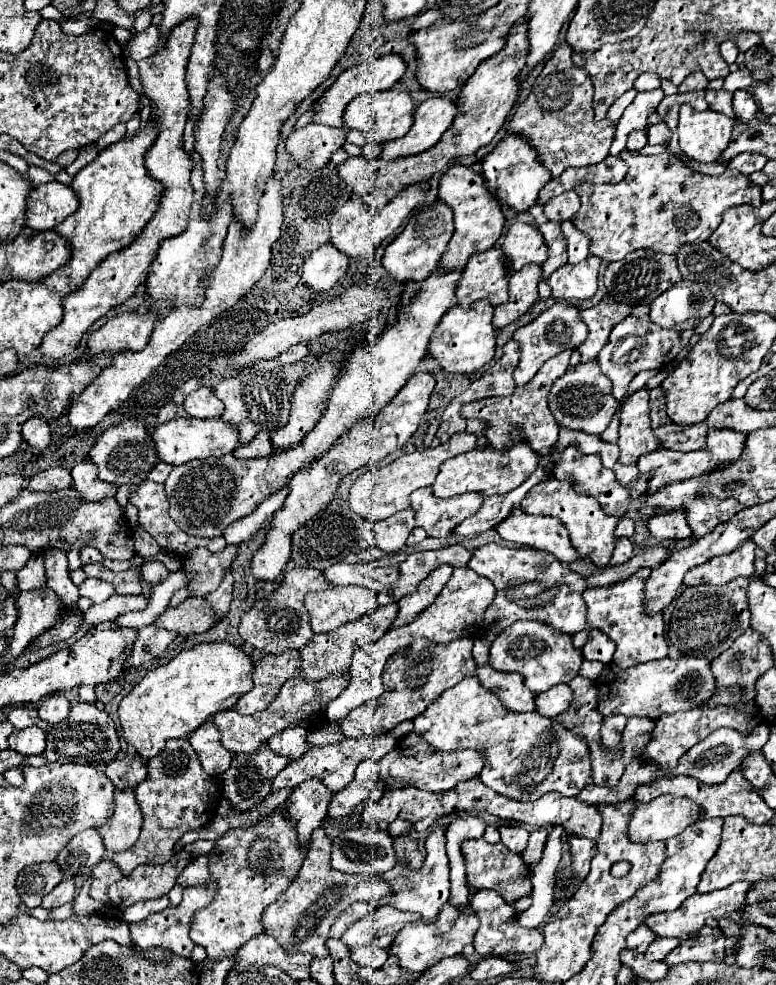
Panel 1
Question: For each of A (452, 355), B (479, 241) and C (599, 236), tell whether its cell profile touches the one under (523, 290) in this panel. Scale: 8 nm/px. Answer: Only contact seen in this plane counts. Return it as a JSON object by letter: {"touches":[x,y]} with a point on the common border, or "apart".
{"A":{"touches":[492,319]},"B":"apart","C":"apart"}

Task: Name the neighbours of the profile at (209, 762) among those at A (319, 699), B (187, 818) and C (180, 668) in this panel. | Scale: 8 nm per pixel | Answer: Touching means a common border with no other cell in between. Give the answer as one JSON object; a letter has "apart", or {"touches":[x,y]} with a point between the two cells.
{"A":{"touches":[220,737]},"B":{"touches":[199,760]},"C":{"touches":[199,726]}}

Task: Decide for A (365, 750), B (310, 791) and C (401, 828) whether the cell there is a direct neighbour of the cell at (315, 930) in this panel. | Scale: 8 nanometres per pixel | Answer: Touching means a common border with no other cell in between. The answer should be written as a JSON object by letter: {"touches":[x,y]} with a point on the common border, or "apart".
{"A":"apart","B":{"touches":[311,834]},"C":"apart"}

